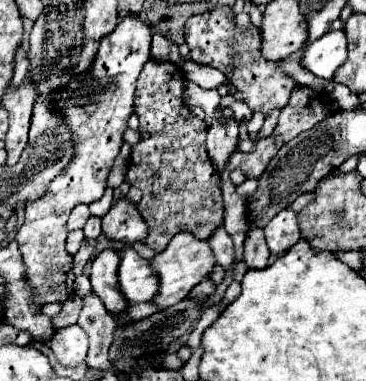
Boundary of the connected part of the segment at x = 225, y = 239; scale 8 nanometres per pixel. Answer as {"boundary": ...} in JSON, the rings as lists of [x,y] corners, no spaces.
{"boundary":[[[219,226],[211,236],[209,236],[209,246],[213,250],[213,256],[215,260],[225,268],[225,270],[231,270],[235,266],[235,260],[233,260],[233,242],[227,234],[227,230],[223,226]]]}

